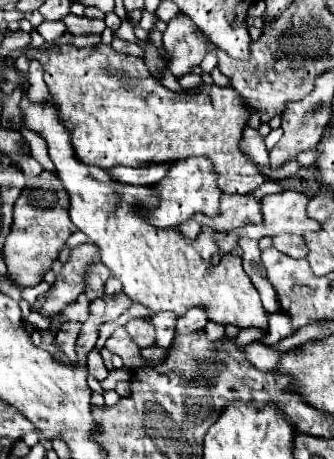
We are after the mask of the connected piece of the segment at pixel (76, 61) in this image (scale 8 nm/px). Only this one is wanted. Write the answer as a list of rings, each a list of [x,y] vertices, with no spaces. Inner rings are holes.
[[[60,45],[60,47],[52,47],[52,49],[46,49],[46,51],[38,51],[38,49],[28,49],[26,57],[28,59],[36,59],[42,63],[44,67],[44,81],[48,85],[48,91],[50,91],[50,97],[54,99],[54,105],[58,107],[58,113],[60,113],[60,121],[64,123],[64,127],[68,129],[70,133],[70,141],[72,141],[72,147],[74,147],[74,153],[76,157],[86,163],[86,165],[96,165],[96,167],[102,167],[102,169],[112,169],[116,165],[128,165],[128,167],[144,167],[144,165],[152,165],[152,163],[170,163],[170,161],[176,161],[176,159],[182,159],[182,157],[206,157],[212,161],[212,165],[216,165],[216,175],[218,175],[218,183],[220,183],[220,191],[222,193],[250,193],[252,189],[260,187],[264,181],[268,181],[260,169],[250,161],[246,159],[240,149],[238,149],[238,141],[242,137],[242,129],[248,125],[248,115],[250,115],[250,109],[240,101],[240,97],[228,89],[228,87],[218,87],[218,85],[202,85],[202,89],[198,93],[192,93],[192,95],[182,95],[182,93],[170,93],[166,87],[162,87],[160,83],[156,83],[156,79],[150,75],[150,71],[146,69],[144,65],[144,59],[140,57],[122,57],[120,55],[104,55],[100,51],[104,51],[106,45],[100,45],[96,51],[90,53],[90,49],[78,49],[74,45]]]

